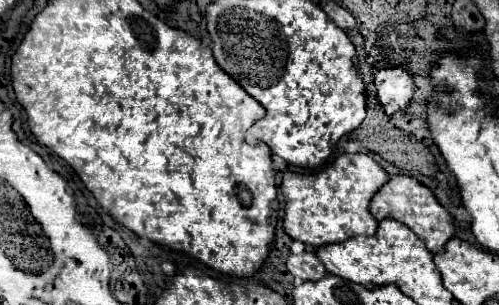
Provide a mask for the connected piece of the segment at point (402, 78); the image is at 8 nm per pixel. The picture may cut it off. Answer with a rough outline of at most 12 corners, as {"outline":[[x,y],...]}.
{"outline":[[408,68],[376,70],[382,106],[406,110],[416,84]]}

